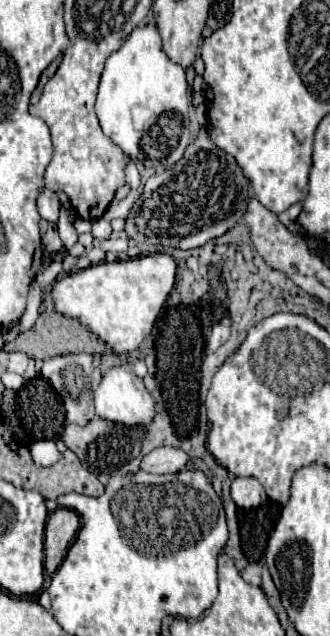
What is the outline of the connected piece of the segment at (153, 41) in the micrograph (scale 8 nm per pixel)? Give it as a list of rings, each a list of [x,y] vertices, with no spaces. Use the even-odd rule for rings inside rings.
[[[154,25],[136,27],[126,43],[114,51],[104,67],[96,99],[96,115],[102,131],[132,159],[144,167],[174,167],[192,143],[190,99],[186,73],[162,51],[162,39]]]

